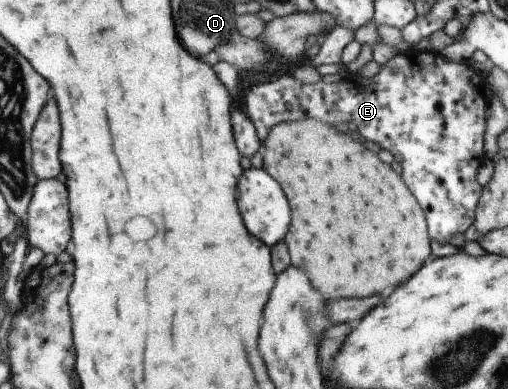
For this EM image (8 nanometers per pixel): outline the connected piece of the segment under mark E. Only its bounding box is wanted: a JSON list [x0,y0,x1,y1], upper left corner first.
[244,50,491,243]

